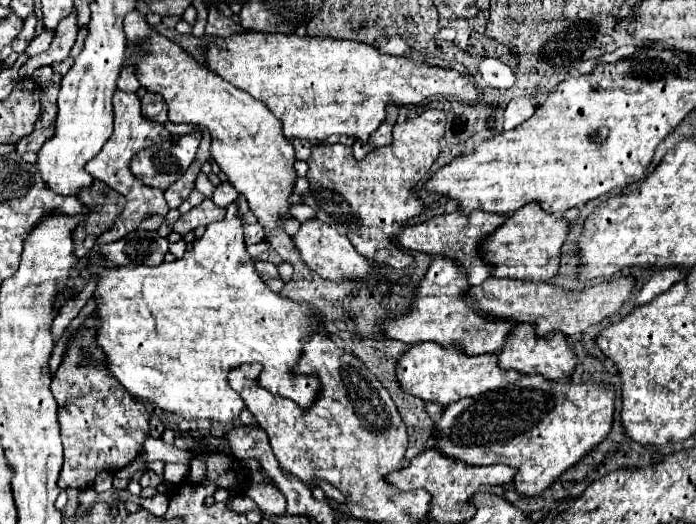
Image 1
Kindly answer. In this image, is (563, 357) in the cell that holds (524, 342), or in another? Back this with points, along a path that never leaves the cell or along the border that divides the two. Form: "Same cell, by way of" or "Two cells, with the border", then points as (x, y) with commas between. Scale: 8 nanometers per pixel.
Same cell, by way of (531, 357), (561, 360)

